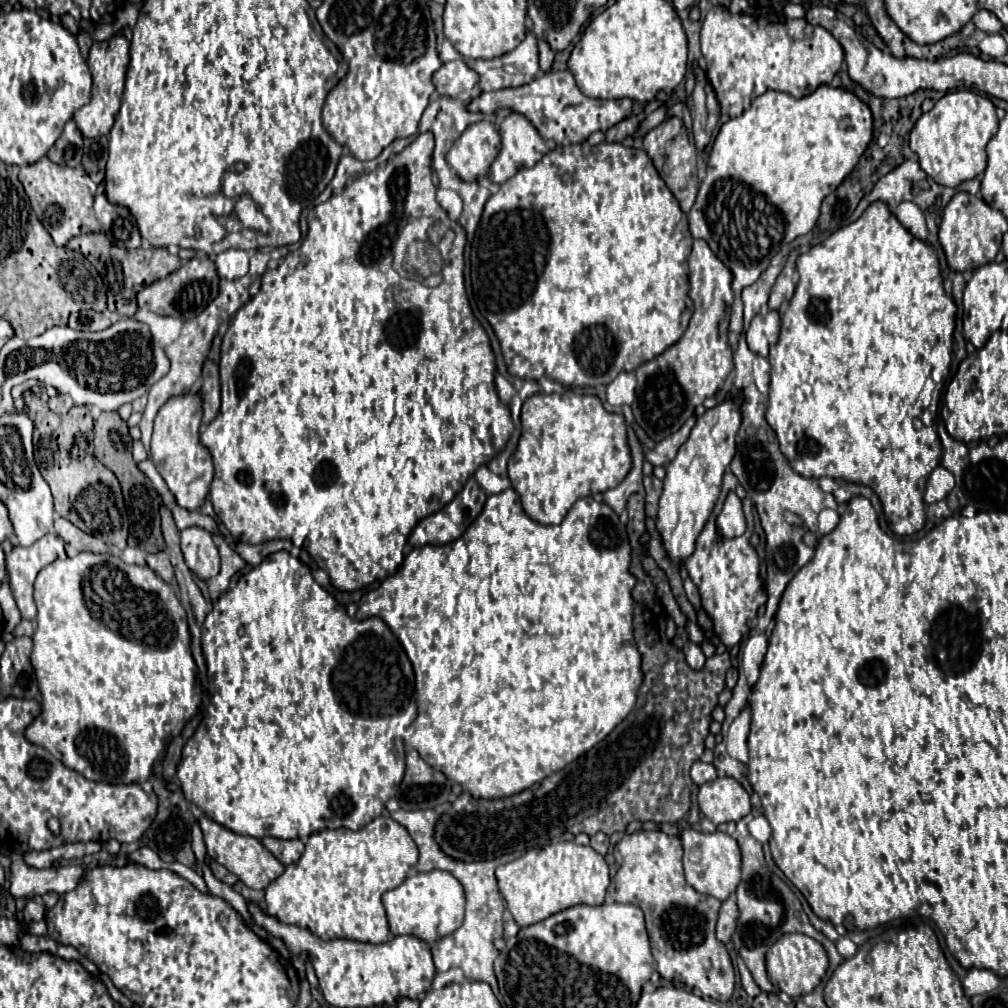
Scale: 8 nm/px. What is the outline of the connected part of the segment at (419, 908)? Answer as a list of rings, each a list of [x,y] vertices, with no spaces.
[[[432,870],[408,876],[398,888],[388,890],[382,896],[382,904],[386,908],[390,932],[394,936],[410,934],[432,944],[438,938],[450,936],[462,924],[466,900],[464,888],[460,888],[460,882],[450,872]]]

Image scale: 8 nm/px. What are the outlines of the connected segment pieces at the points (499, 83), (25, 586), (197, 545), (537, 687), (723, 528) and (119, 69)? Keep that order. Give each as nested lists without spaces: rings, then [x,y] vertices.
[[[532,32],[508,54],[492,58],[492,60],[464,60],[478,76],[478,86],[482,92],[522,86],[532,82],[538,72],[538,46],[534,44],[536,36]]]
[[[50,532],[44,538],[36,540],[32,546],[26,548],[14,546],[12,552],[6,554],[8,578],[22,618],[26,620],[36,618],[36,604],[34,604],[36,574],[58,558],[58,550],[62,550],[62,546],[64,540],[60,540],[56,532]]]
[[[186,528],[180,532],[182,552],[188,568],[202,580],[208,580],[220,572],[218,548],[212,542],[212,534],[204,528]]]
[[[506,488],[500,494],[488,496],[480,516],[468,526],[468,530],[454,542],[442,546],[420,546],[404,556],[402,566],[388,576],[378,588],[366,592],[360,600],[356,618],[364,620],[370,616],[382,618],[396,638],[402,642],[414,672],[416,672],[416,702],[418,718],[404,732],[404,744],[418,750],[420,758],[432,768],[444,772],[450,780],[458,782],[476,798],[506,798],[514,796],[536,782],[542,782],[552,772],[562,770],[578,756],[594,748],[604,740],[634,708],[636,692],[642,684],[640,652],[634,640],[634,598],[632,590],[636,578],[630,574],[630,542],[626,526],[620,522],[618,514],[608,508],[608,504],[594,500],[592,496],[580,498],[570,508],[562,524],[540,524],[532,520],[520,504],[520,496],[514,488]]]
[[[730,492],[726,502],[724,502],[724,508],[722,508],[720,516],[718,516],[718,530],[726,538],[742,536],[744,530],[746,530],[742,504],[740,504],[740,498],[736,496],[736,492]]]
[[[112,36],[110,40],[104,42],[94,42],[88,54],[88,66],[94,78],[92,84],[92,100],[90,104],[78,108],[74,112],[74,120],[80,128],[80,132],[88,138],[100,138],[110,134],[112,124],[116,120],[116,114],[120,110],[120,98],[122,98],[122,90],[124,90],[124,76],[126,76],[126,68],[130,62],[130,42],[124,36]]]

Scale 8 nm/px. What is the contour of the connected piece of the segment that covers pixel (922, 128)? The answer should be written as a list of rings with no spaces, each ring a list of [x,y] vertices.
[[[956,90],[942,96],[934,108],[920,116],[910,132],[910,148],[918,154],[922,170],[942,186],[958,186],[980,176],[986,168],[986,144],[996,134],[998,118],[990,98],[972,90]]]

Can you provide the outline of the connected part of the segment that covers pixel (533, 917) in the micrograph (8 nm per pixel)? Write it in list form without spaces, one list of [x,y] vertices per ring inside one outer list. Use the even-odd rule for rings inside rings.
[[[558,842],[540,850],[528,850],[520,858],[496,868],[496,880],[500,894],[506,896],[506,908],[512,912],[514,922],[520,928],[536,924],[576,904],[600,906],[610,884],[604,856],[592,846],[576,842]]]

